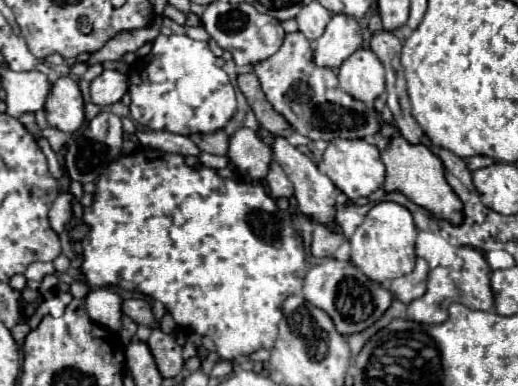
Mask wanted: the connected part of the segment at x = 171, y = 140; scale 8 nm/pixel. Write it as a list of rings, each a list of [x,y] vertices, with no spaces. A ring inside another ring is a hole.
[[[136,132],[136,137],[145,148],[153,148],[159,152],[181,154],[181,156],[199,156],[199,148],[189,140],[189,136],[173,134],[173,132]]]

